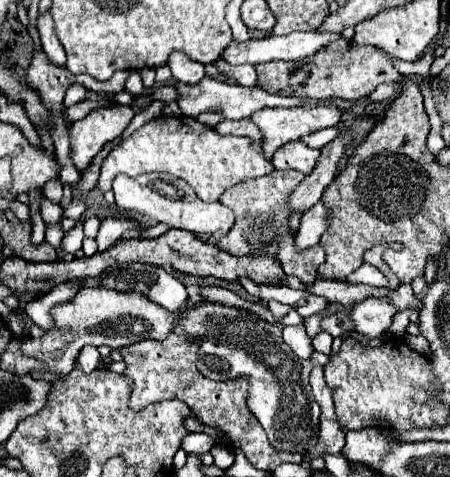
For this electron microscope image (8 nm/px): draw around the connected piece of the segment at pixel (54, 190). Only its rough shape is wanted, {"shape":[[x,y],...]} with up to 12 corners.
{"shape":[[48,182],[42,192],[48,200],[60,202],[62,182]]}

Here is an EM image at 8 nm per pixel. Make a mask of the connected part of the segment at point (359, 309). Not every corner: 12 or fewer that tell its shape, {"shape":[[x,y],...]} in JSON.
{"shape":[[378,298],[354,304],[348,318],[358,334],[378,338],[396,308]]}

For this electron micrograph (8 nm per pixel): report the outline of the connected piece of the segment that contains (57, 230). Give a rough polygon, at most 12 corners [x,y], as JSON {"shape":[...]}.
{"shape":[[50,226],[46,230],[46,242],[58,250],[58,257],[64,256],[60,226]]}

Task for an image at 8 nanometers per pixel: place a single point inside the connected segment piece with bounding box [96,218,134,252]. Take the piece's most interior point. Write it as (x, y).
(111, 230)

